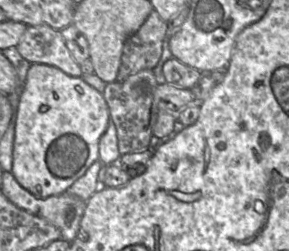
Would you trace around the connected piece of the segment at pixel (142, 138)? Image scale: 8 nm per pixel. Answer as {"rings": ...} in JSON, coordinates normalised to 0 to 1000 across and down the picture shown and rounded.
{"rings":[[[516,275],[450,299],[422,327],[367,335],[356,386],[377,430],[381,474],[401,510],[408,598],[419,618],[512,594],[550,450],[529,390],[547,335],[529,283]]]}

